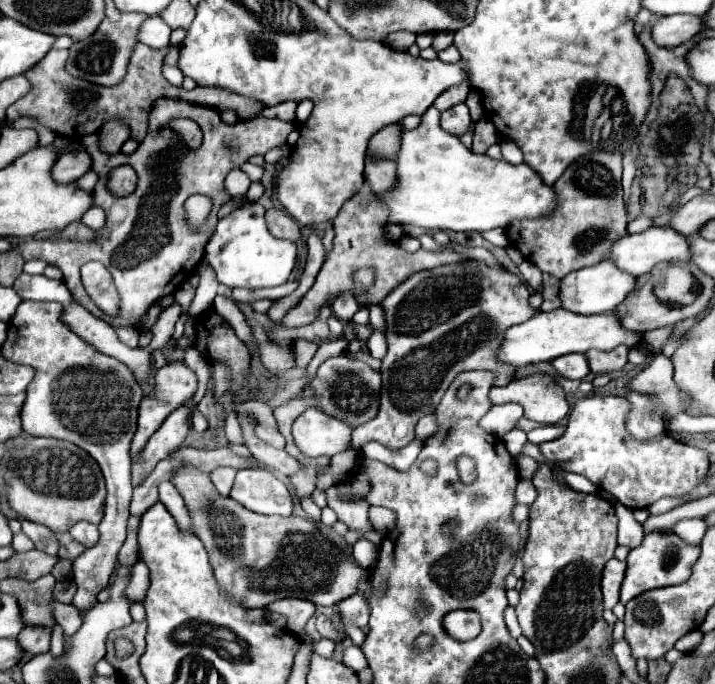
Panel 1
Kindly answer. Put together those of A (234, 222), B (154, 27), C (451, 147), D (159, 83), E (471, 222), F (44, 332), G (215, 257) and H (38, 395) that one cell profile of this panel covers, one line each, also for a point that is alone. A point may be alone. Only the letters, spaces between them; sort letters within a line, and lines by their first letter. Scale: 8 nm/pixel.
A G
B
C E
D
F H

